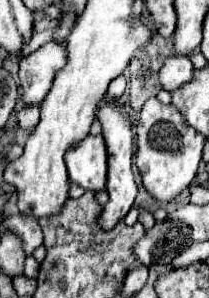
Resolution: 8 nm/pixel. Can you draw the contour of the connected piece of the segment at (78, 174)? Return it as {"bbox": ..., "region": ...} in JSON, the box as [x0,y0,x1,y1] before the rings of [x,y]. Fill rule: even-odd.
{"bbox":[66,135,106,191],"region":[[[86,135],[66,155],[68,175],[84,189],[98,191],[106,185],[106,143],[102,135]]]}

